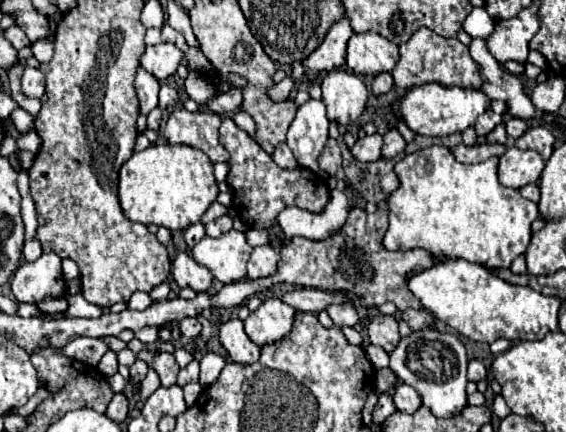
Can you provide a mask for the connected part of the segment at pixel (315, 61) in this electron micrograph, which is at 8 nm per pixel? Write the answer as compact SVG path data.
M342 17L338 23L334 23L320 47L304 61L308 67L308 79L314 79L318 71L340 69L346 63L346 45L352 35L354 29L348 17Z

